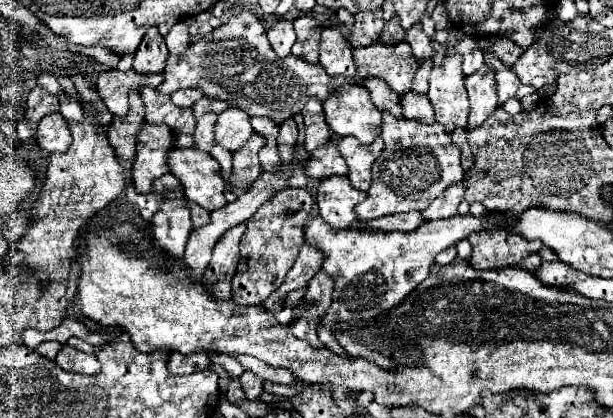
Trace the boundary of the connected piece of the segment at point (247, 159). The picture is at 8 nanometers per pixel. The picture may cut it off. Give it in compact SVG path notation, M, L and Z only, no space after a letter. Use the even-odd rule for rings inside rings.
M253 133L249 141L233 153L233 175L231 183L235 187L247 187L255 183L255 179L261 173L261 163L259 163L259 149L265 145L265 137L259 133Z

